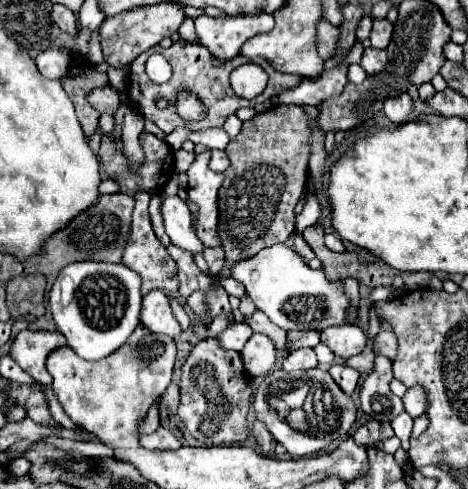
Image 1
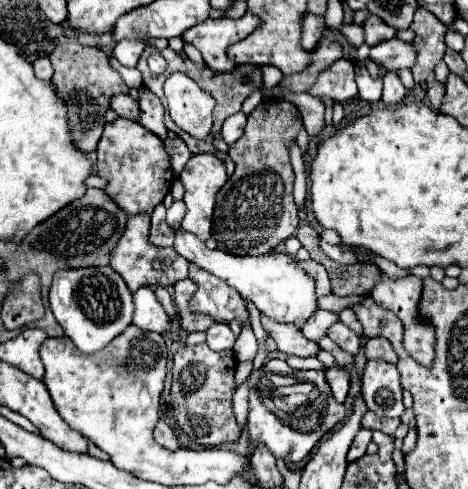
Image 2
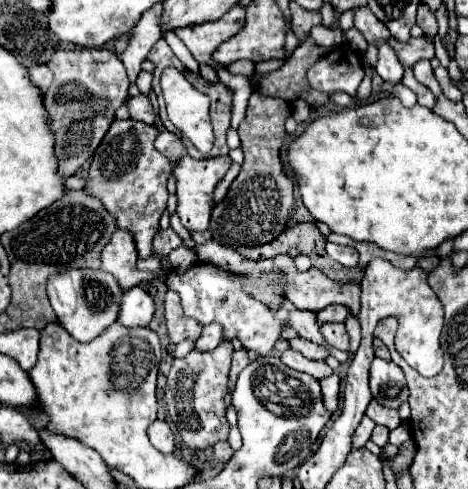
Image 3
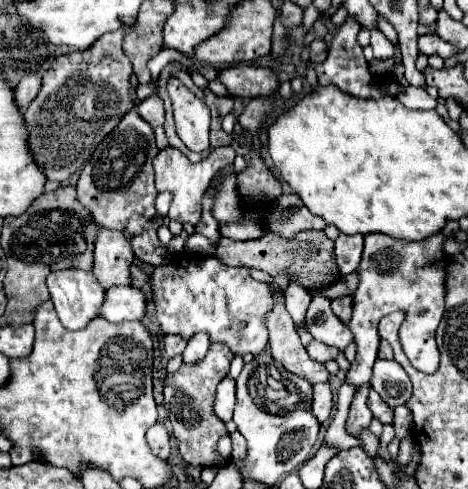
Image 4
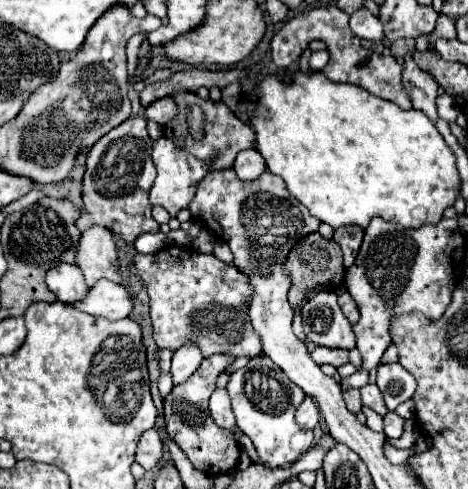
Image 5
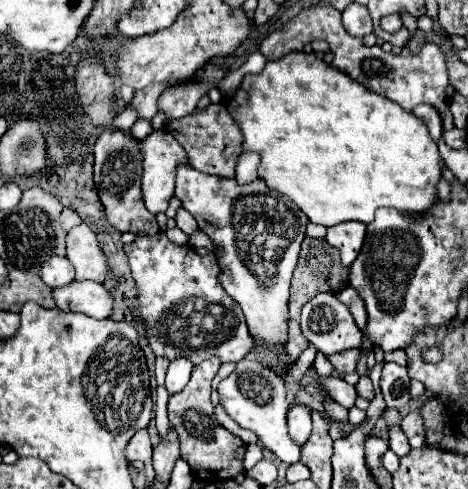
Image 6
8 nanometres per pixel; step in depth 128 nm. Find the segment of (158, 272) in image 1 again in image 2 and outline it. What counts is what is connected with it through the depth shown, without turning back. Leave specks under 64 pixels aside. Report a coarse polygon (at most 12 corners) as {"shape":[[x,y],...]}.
{"shape":[[128,218],[110,268],[130,292],[174,286],[190,262],[148,244],[150,222]]}

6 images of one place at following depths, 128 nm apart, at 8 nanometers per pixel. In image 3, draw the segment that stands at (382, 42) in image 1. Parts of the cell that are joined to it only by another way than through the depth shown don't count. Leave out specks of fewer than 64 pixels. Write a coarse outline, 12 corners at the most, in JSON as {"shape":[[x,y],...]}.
{"shape":[[368,6],[354,8],[354,26],[374,46],[390,38]]}

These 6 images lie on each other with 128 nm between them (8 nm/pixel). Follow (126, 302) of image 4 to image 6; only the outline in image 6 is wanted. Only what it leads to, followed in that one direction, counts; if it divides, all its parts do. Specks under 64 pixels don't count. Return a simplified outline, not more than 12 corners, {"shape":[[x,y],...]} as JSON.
{"shape":[[98,282],[52,288],[56,306],[108,318],[112,296]]}

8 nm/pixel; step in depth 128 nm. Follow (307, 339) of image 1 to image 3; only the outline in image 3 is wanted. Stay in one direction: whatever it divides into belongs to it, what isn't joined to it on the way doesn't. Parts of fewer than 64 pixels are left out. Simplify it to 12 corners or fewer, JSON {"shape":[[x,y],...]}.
{"shape":[[342,304],[318,312],[318,324],[344,322],[352,312]]}

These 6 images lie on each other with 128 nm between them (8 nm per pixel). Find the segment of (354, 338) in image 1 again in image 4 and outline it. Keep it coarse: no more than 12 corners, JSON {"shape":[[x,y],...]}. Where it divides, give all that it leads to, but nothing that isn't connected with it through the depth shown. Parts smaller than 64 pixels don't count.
{"shape":[[314,296],[306,330],[314,340],[344,350],[354,342],[350,328]]}

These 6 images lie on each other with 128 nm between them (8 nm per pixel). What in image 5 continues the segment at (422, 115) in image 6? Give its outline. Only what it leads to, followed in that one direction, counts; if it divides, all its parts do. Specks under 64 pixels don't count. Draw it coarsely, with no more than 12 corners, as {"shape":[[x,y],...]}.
{"shape":[[404,56],[404,84],[412,104],[434,124],[436,90],[432,76],[424,74]]}

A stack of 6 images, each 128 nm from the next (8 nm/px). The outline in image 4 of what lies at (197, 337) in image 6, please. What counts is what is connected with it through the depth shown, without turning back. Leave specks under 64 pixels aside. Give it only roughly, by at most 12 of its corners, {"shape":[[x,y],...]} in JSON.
{"shape":[[172,254],[150,284],[162,334],[234,354],[268,344],[268,284]]}

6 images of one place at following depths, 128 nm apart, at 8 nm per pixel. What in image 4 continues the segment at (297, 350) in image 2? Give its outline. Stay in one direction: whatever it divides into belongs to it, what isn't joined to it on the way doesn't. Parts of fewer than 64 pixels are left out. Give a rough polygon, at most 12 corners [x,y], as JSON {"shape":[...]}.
{"shape":[[318,340],[306,346],[310,358],[322,364],[336,360],[340,350]]}

